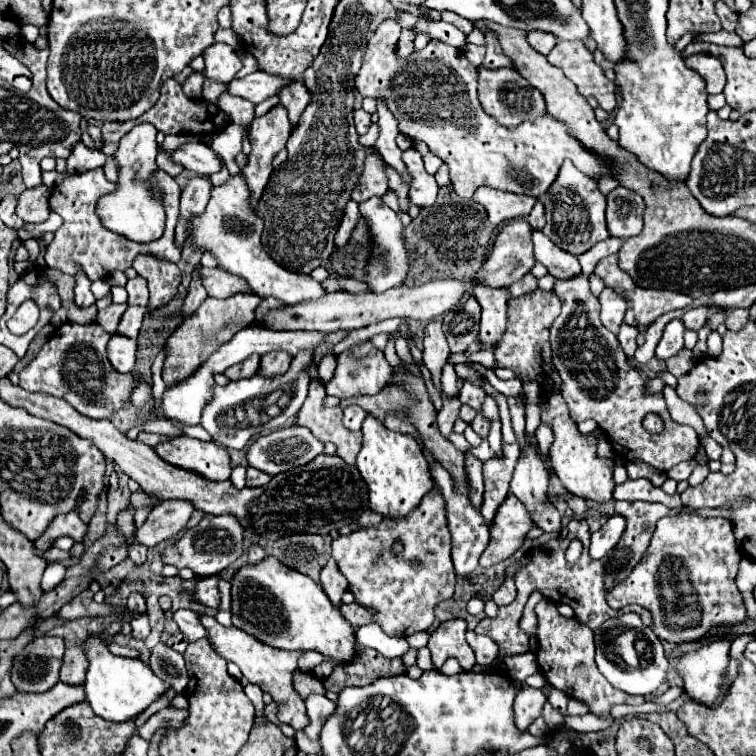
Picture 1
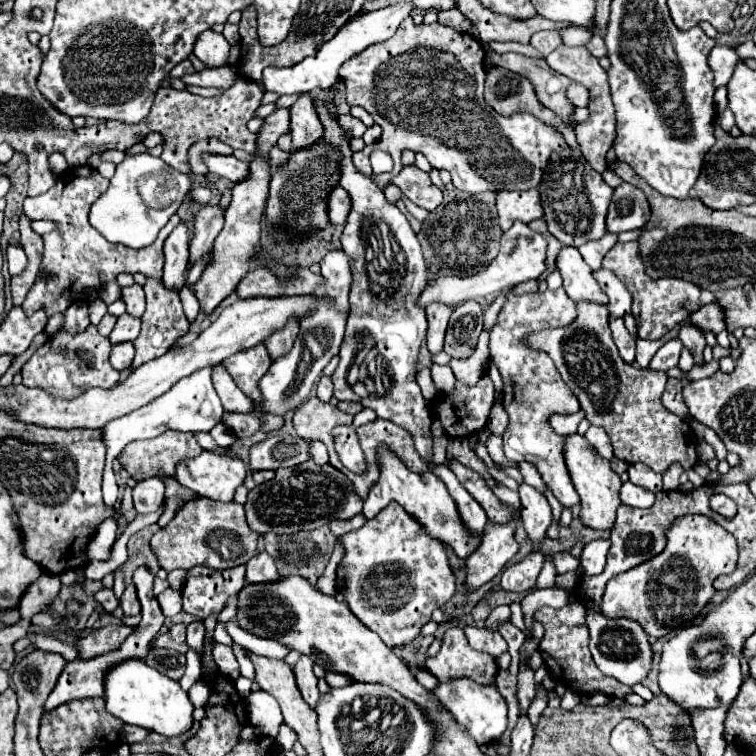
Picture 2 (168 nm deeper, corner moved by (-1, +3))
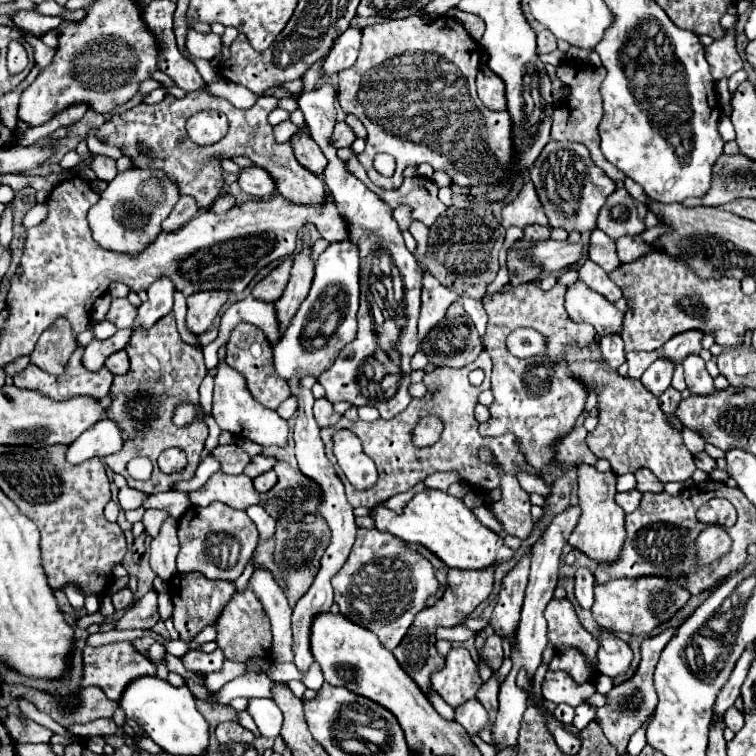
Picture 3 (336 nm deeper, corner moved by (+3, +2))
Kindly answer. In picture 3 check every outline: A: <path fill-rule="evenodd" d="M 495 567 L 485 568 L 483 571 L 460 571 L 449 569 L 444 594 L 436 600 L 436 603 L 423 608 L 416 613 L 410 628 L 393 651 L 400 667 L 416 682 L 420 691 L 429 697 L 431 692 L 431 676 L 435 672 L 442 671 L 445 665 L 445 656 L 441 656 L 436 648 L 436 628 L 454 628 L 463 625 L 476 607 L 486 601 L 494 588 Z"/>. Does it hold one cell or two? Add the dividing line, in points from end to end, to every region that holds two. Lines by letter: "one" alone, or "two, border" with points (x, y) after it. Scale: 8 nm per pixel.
A: one

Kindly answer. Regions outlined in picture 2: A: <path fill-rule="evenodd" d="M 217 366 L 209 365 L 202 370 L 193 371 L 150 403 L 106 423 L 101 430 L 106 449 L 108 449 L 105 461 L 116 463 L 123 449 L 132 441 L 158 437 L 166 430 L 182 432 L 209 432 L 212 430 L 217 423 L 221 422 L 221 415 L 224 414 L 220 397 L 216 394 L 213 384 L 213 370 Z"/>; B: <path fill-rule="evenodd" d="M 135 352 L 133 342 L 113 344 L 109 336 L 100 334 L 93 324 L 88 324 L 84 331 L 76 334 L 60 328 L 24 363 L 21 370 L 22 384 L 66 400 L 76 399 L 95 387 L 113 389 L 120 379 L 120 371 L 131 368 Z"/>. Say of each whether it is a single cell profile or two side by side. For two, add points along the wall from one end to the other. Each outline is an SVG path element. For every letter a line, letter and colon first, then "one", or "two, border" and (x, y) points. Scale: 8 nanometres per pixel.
A: one
B: two, border (113, 344), (109, 352), (108, 361), (119, 372)

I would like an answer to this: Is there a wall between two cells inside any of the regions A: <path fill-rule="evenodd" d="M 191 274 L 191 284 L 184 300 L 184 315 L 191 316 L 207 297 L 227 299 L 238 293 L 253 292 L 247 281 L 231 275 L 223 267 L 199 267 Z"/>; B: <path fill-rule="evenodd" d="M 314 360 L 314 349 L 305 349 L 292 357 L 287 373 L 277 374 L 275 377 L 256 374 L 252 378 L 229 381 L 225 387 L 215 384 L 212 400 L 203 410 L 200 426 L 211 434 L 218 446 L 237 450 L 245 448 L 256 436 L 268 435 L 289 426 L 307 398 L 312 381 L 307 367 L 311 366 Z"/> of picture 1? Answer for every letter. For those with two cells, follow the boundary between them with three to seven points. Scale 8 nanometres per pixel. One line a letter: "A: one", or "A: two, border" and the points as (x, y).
A: two, border (199, 268), (201, 283), (208, 296)
B: one

